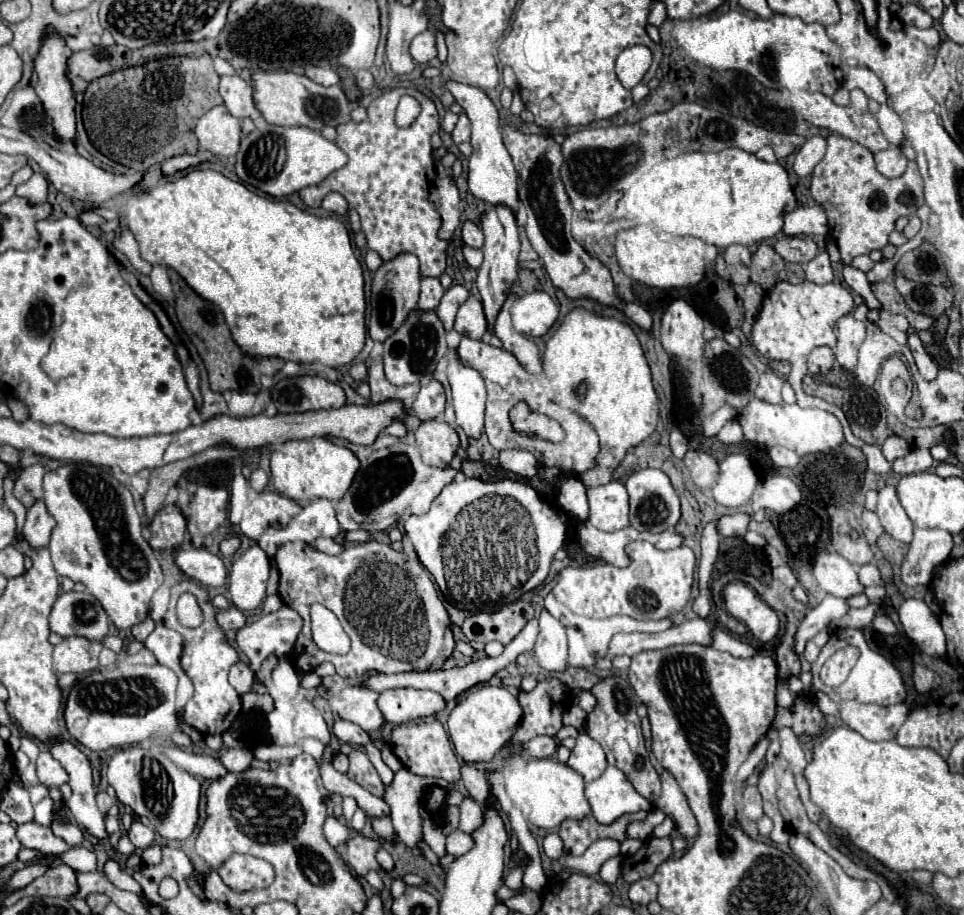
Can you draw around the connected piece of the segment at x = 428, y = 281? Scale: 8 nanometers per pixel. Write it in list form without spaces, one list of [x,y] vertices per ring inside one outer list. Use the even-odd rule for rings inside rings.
[[[422,277],[420,281],[420,301],[418,301],[418,307],[420,309],[428,309],[428,311],[434,311],[444,295],[444,287],[440,285],[440,279],[438,277]]]

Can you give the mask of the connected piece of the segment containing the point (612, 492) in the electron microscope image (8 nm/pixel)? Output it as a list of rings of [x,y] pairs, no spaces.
[[[610,481],[588,489],[592,525],[602,531],[618,531],[628,527],[628,493],[622,483]]]

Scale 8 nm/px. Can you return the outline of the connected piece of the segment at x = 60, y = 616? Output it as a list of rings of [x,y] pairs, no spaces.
[[[62,593],[50,615],[50,631],[60,637],[80,635],[102,643],[108,635],[108,615],[90,593]]]

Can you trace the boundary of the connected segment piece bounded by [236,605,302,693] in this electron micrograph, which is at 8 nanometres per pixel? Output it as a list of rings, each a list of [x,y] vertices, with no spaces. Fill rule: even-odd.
[[[284,605],[282,609],[274,611],[274,613],[268,613],[264,617],[260,617],[258,621],[254,623],[248,623],[244,625],[244,629],[240,629],[236,633],[236,643],[238,647],[246,653],[246,657],[250,659],[250,665],[252,665],[252,673],[254,673],[254,685],[252,685],[252,691],[256,693],[268,693],[268,689],[264,687],[262,681],[258,681],[258,669],[262,665],[262,661],[268,657],[268,655],[278,655],[280,659],[288,659],[288,655],[292,653],[292,647],[296,643],[296,637],[302,629],[302,617],[288,605]]]

